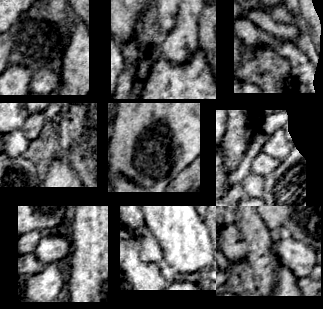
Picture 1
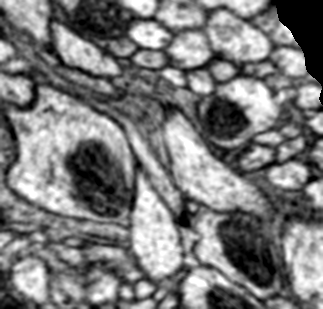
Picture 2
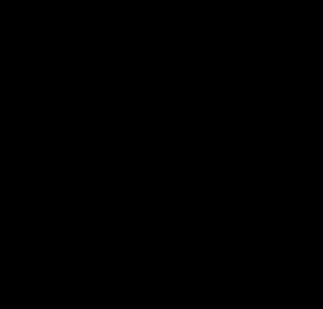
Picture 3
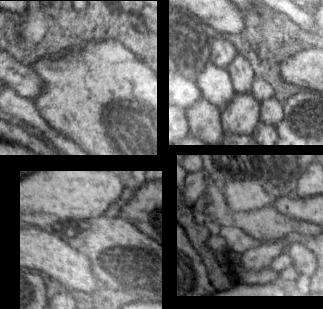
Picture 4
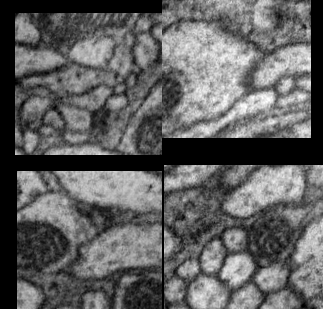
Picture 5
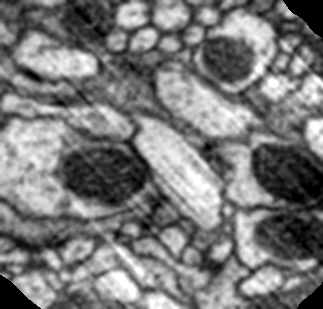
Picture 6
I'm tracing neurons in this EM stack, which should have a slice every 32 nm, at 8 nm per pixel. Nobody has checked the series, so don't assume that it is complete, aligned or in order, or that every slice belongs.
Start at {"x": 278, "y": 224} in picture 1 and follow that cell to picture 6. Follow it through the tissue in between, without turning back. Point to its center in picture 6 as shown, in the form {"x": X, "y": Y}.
{"x": 118, "y": 286}

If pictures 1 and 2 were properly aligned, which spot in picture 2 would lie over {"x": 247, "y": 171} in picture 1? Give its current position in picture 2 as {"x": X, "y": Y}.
{"x": 14, "y": 238}

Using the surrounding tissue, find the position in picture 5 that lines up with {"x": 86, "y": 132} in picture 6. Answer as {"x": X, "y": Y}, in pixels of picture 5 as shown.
{"x": 185, "y": 123}

